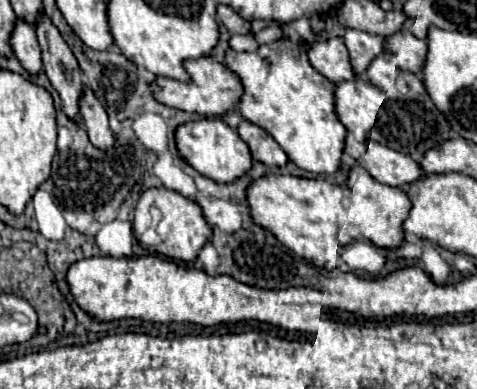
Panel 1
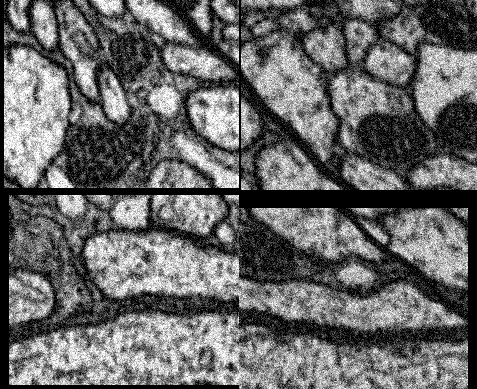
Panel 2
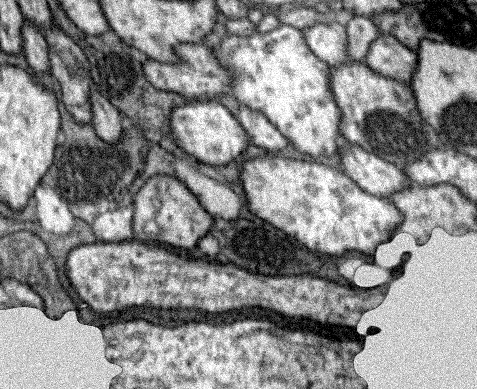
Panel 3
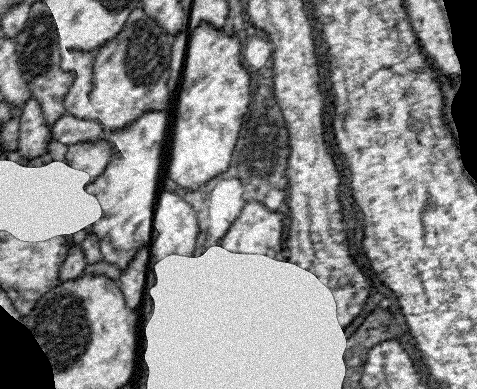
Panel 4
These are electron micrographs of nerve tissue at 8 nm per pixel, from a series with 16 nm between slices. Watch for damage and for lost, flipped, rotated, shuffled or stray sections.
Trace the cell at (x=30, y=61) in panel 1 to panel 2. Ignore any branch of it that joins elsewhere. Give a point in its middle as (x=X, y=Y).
(x=44, y=25)

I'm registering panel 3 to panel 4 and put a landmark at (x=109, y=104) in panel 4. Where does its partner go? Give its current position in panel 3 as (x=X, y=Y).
(x=354, y=83)

